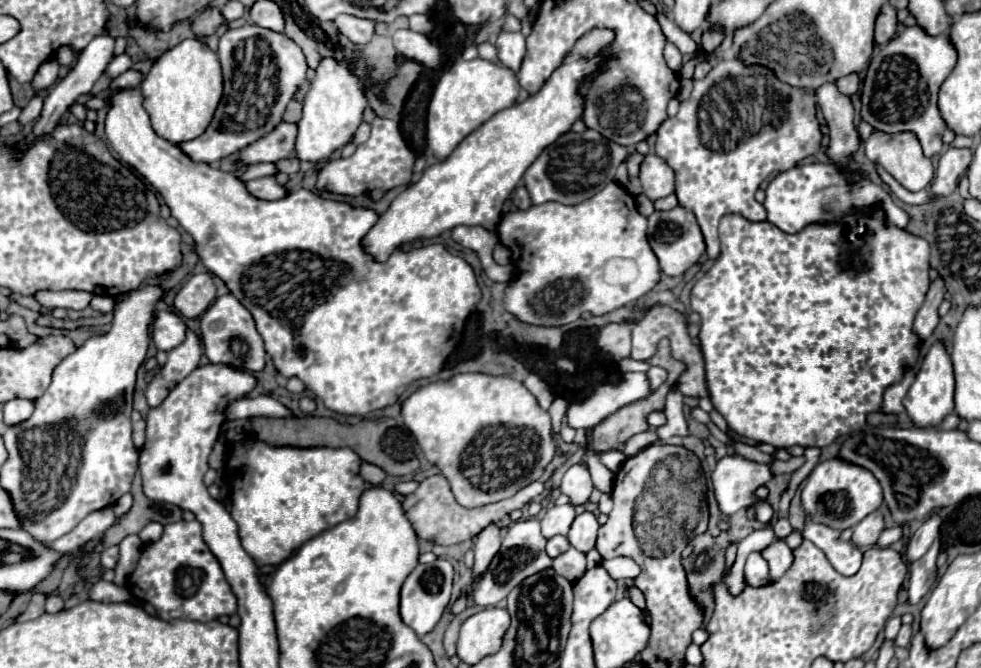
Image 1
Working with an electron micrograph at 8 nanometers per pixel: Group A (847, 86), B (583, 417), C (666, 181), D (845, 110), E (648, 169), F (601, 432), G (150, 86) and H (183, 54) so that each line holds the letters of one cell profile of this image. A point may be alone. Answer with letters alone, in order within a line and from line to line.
A
B
C E
D
F
G H

